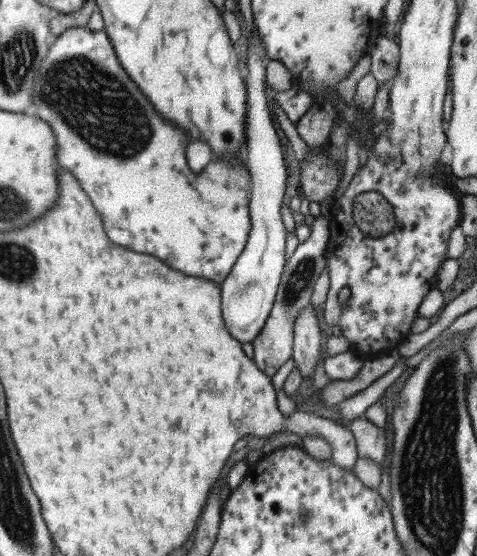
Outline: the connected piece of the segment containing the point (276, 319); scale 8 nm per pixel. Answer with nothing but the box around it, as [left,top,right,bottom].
[251,215,330,375]

